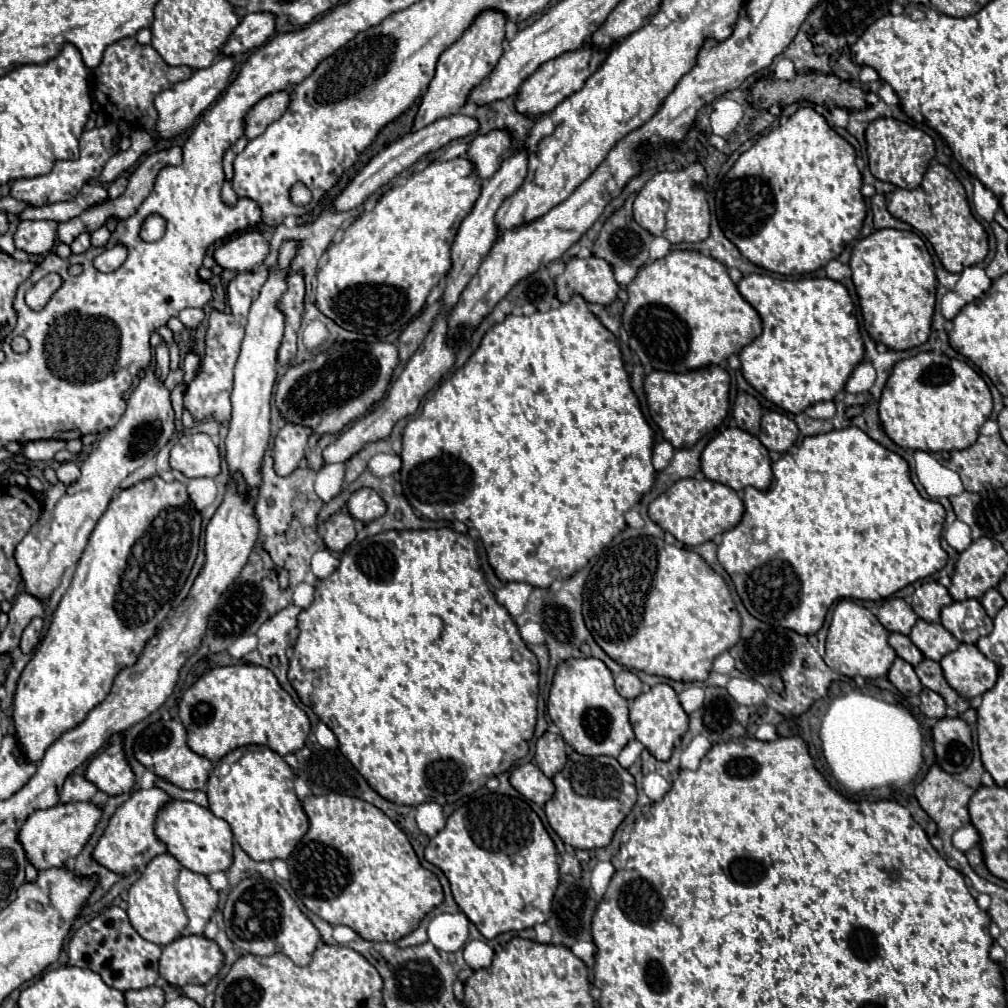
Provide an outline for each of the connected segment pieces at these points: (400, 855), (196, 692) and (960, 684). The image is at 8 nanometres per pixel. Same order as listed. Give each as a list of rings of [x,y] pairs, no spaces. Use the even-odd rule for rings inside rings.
[[[310,795],[302,801],[310,821],[306,835],[294,847],[286,863],[290,865],[290,885],[300,901],[330,925],[346,925],[366,941],[398,941],[412,933],[422,917],[444,899],[440,881],[424,869],[402,829],[398,829],[378,807],[348,795]]]
[[[246,663],[204,673],[182,695],[178,715],[188,733],[190,749],[212,763],[242,745],[264,745],[284,757],[302,749],[310,733],[308,715],[296,707],[292,697],[280,687],[274,673],[266,667]]]
[[[962,643],[956,651],[948,653],[942,661],[942,671],[948,685],[966,699],[984,695],[996,685],[998,669],[988,661],[976,645]]]

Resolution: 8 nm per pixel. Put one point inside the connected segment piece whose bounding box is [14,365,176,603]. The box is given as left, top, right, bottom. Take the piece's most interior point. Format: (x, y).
(56, 542)

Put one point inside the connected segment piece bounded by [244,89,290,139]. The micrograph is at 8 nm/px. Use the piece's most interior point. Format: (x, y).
(270, 109)

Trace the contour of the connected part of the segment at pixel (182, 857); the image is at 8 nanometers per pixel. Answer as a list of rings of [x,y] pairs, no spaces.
[[[170,799],[156,815],[154,833],[166,845],[168,853],[194,873],[208,875],[214,871],[224,871],[232,865],[232,843],[234,841],[232,841],[230,825],[224,819],[216,817],[212,811],[196,803]]]

